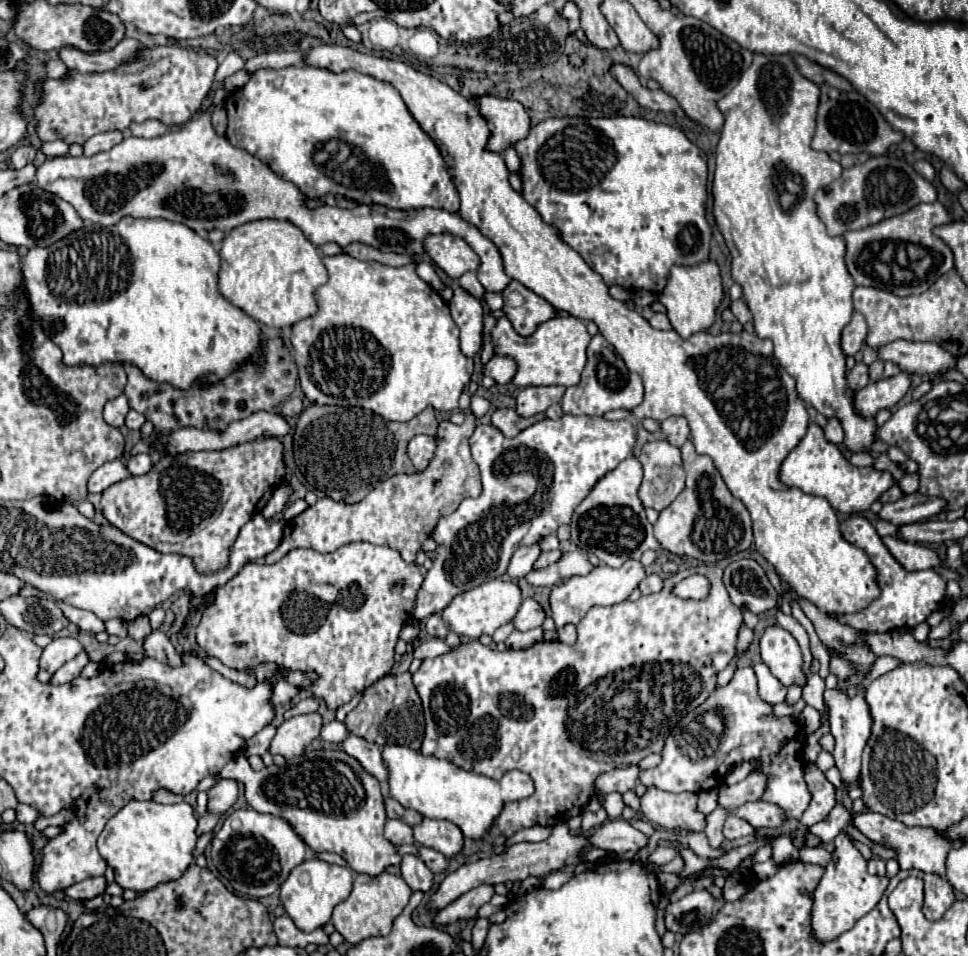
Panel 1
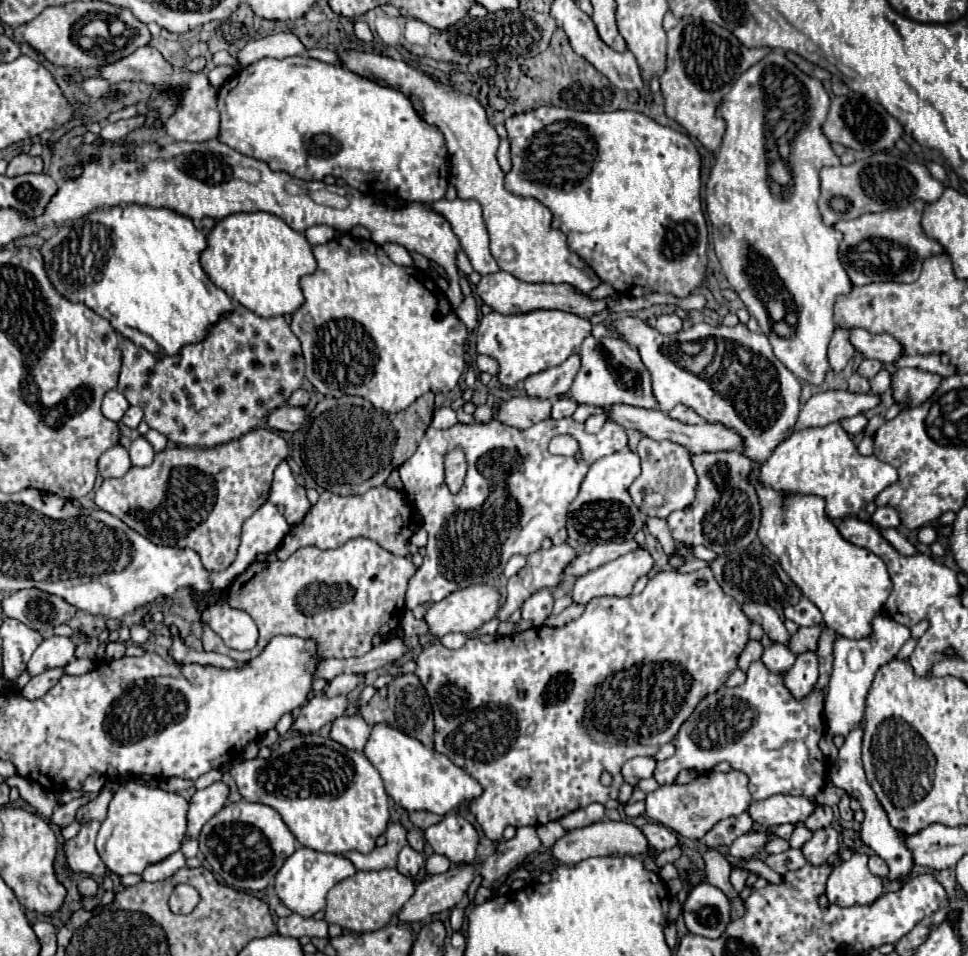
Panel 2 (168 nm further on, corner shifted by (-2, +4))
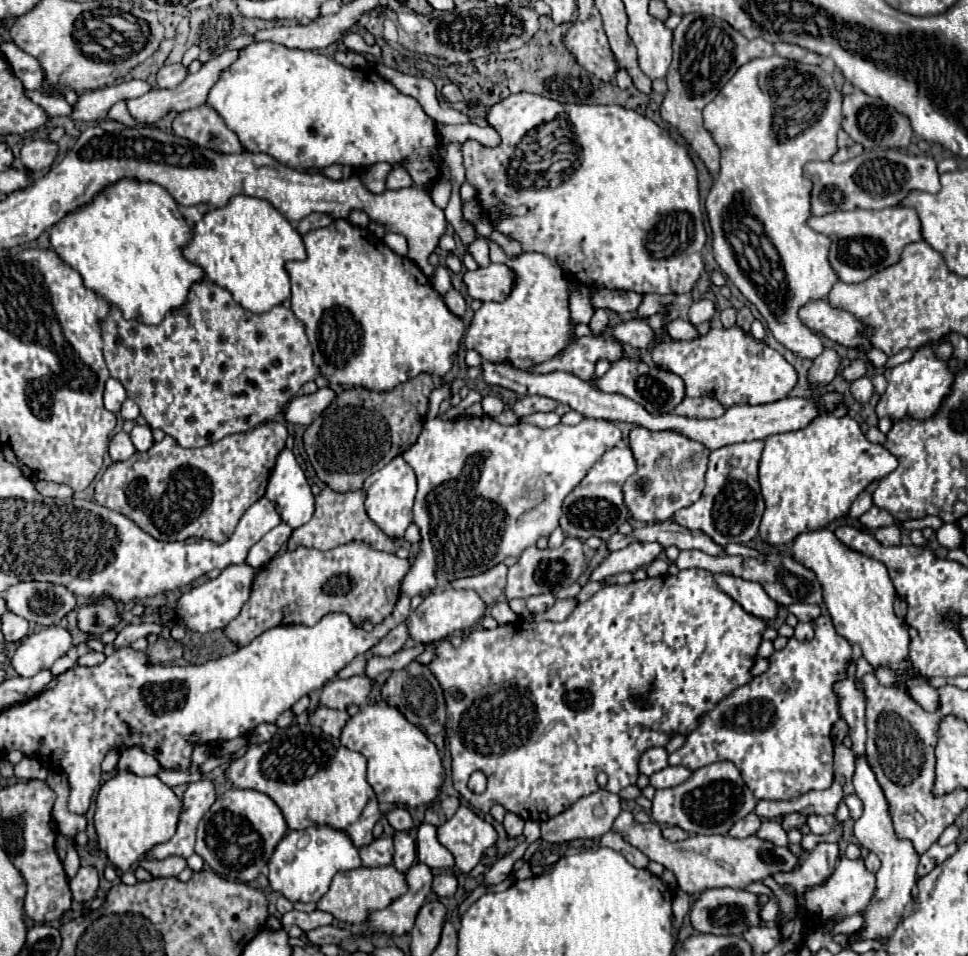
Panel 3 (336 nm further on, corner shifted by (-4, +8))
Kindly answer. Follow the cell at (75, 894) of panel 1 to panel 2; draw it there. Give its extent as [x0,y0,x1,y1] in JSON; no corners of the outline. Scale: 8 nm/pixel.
[78,877,98,897]

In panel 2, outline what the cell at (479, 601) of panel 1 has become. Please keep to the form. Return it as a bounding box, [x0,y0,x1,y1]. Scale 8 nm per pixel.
[426,585,500,639]

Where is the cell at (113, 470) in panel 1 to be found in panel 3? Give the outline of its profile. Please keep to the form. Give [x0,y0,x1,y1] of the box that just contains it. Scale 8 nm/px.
[110,431,134,461]

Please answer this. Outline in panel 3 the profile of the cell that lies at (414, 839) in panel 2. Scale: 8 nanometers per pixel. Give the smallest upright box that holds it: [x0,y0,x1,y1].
[382,807,412,831]

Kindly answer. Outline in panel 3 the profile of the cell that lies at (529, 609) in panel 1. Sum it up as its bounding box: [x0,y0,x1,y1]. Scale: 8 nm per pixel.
[526,593,554,613]

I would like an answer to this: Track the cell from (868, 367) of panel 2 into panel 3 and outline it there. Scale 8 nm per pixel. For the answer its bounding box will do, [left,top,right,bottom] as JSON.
[842,359,866,381]

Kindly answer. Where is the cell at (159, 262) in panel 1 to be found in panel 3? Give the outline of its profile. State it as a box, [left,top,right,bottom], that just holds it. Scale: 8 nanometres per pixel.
[50,177,204,325]

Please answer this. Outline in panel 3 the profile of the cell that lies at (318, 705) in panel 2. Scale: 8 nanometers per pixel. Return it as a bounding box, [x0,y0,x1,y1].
[320,675,374,709]

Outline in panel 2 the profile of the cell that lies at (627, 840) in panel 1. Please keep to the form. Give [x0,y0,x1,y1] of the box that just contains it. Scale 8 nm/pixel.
[640,823,676,851]

